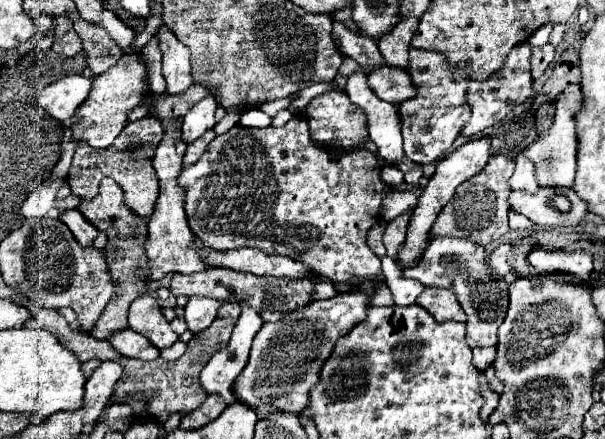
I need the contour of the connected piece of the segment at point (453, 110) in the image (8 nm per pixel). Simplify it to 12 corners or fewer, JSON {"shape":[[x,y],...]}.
{"shape":[[409,49],[419,95],[401,103],[403,151],[443,157],[471,117],[467,79],[435,51]]}

